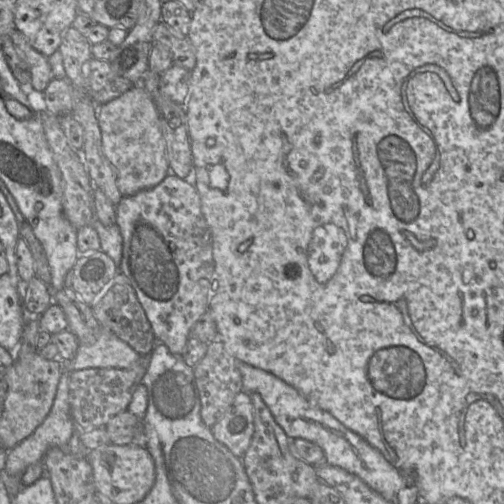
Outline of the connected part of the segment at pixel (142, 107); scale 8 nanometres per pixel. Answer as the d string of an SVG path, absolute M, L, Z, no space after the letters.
M135 84L121 96L98 106L98 124L103 152L116 170L116 186L122 197L151 189L169 174L160 116L141 84Z

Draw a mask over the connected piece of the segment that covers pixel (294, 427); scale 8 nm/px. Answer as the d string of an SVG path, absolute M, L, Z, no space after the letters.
M237 362L237 368L242 377L243 390L257 392L261 396L290 440L301 438L319 445L324 452L324 462L358 476L384 498L395 499L402 485L402 475L365 439L346 428L330 413L312 405L298 390L275 375L244 362Z

